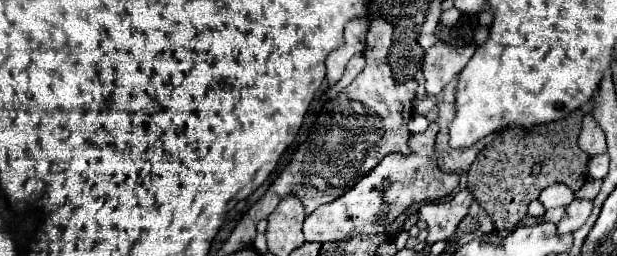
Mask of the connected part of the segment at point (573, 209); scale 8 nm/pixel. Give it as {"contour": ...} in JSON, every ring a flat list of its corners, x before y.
{"contour":[[573,200,567,206,565,216,557,222,557,234,571,234,577,228,581,228,585,224,587,216,591,214,591,208,593,208,591,200]]}

